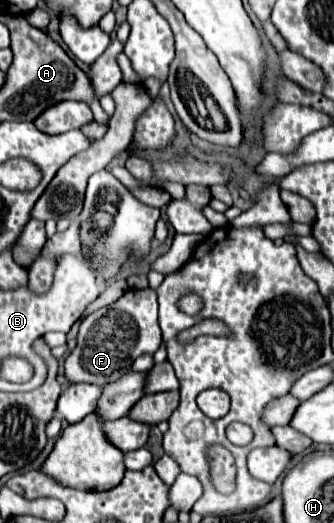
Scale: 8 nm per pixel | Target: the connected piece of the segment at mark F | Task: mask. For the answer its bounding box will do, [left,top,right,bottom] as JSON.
[65,288,161,384]

